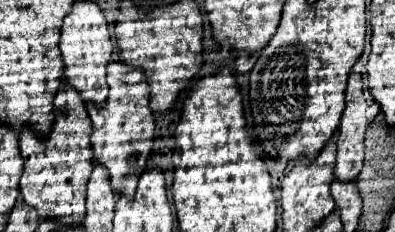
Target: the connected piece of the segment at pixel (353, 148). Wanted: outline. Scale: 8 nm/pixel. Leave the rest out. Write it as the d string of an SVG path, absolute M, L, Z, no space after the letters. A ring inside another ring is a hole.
M349 102L343 112L337 140L337 164L335 164L335 178L339 182L351 182L361 172L365 154L363 138L369 126L365 110L367 110L365 104Z

